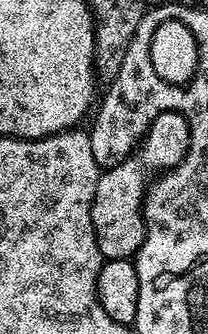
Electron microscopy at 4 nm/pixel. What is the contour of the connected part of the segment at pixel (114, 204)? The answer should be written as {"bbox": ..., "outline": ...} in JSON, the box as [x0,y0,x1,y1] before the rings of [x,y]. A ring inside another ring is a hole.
{"bbox":[91,113,189,259],"outline":[[[164,113],[147,126],[136,152],[102,172],[91,203],[91,223],[102,258],[129,259],[141,248],[145,238],[145,190],[154,175],[174,169],[183,160],[189,150],[189,139],[189,121],[185,116]]]}

